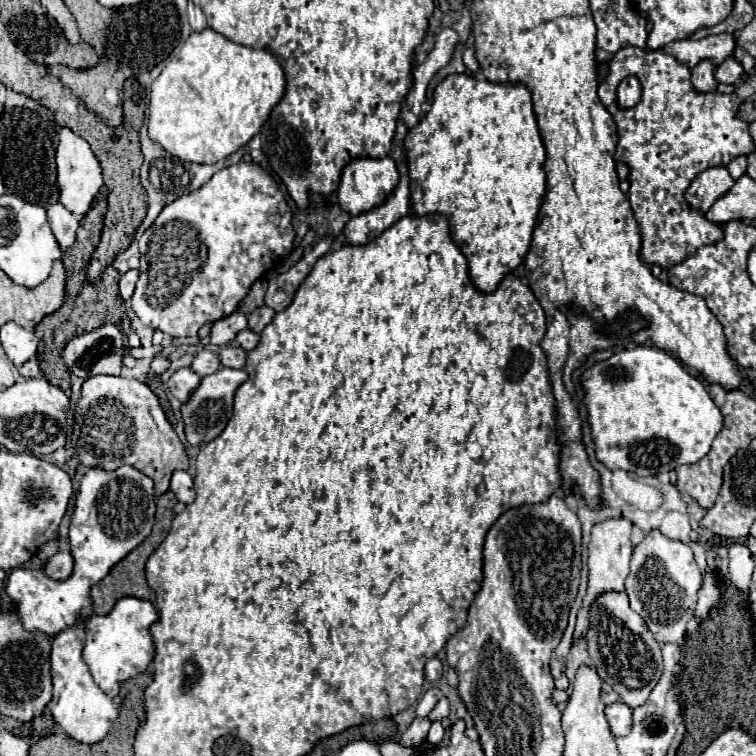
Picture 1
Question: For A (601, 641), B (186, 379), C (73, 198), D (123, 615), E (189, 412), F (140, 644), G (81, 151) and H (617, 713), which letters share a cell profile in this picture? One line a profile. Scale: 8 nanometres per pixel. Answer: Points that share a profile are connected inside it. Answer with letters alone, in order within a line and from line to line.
A
B
C G
D F
E
H

